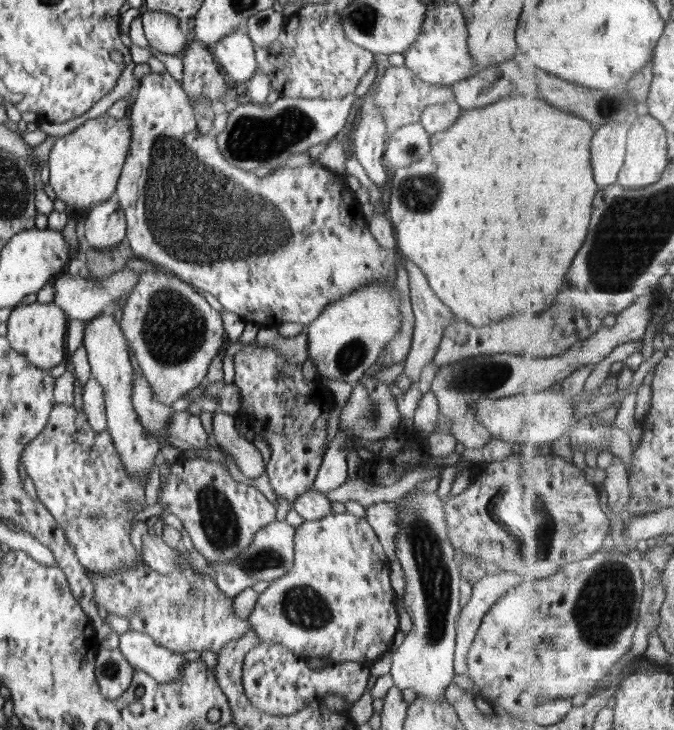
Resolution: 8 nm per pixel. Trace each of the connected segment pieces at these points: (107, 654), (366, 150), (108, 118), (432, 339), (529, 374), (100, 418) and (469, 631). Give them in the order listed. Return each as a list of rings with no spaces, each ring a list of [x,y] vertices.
[[[100,648],[96,657],[96,682],[106,700],[116,700],[128,690],[135,670],[121,650]]]
[[[367,100],[360,107],[360,124],[354,134],[350,154],[358,159],[368,178],[382,191],[382,186],[388,180],[387,168],[383,165],[386,116],[374,101]]]
[[[108,112],[88,119],[71,134],[54,139],[54,146],[50,149],[46,164],[43,165],[45,180],[69,210],[88,208],[102,203],[116,192],[124,159],[130,152],[130,142],[129,113],[118,120]]]
[[[404,258],[403,263],[409,275],[409,295],[415,316],[412,345],[406,359],[404,359],[404,376],[410,378],[413,383],[418,383],[425,367],[431,364],[437,353],[442,335],[444,335],[444,327],[456,320],[454,320],[454,316],[452,316],[452,312],[448,310],[446,304],[438,298],[437,294],[434,294],[434,290],[430,288],[430,284],[421,272],[422,270],[414,262],[410,262],[408,258]]]
[[[645,296],[629,309],[618,315],[617,324],[606,326],[590,337],[580,348],[572,348],[555,357],[529,357],[498,353],[497,355],[478,355],[467,360],[442,365],[435,369],[430,390],[438,399],[438,417],[448,420],[448,428],[457,442],[465,448],[482,448],[492,438],[491,432],[476,419],[474,402],[482,399],[501,399],[510,395],[527,392],[542,392],[559,387],[564,378],[574,374],[582,365],[598,364],[606,360],[620,344],[643,340],[650,330],[650,321],[654,318],[652,305],[655,299]]]
[[[90,376],[86,382],[82,398],[84,401],[83,410],[84,414],[86,414],[88,427],[96,433],[107,430],[104,388],[100,386],[100,383],[94,376]]]
[[[491,570],[478,579],[472,587],[472,595],[468,603],[461,608],[456,627],[456,650],[454,651],[454,672],[466,674],[466,655],[482,618],[489,607],[494,605],[500,596],[518,582],[518,574],[514,572]]]

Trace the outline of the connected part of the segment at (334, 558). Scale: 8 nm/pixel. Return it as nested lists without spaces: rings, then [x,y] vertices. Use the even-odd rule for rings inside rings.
[[[331,512],[321,520],[304,521],[296,527],[294,565],[259,594],[257,604],[247,619],[258,638],[280,643],[305,661],[320,658],[326,663],[358,661],[370,666],[386,650],[392,650],[394,636],[399,631],[396,595],[390,585],[391,561],[375,533],[365,519],[349,513]]]

